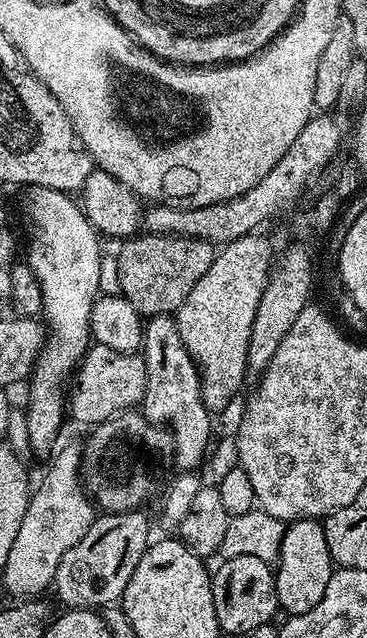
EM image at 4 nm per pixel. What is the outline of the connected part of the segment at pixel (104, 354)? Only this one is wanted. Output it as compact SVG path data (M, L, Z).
M92 345L73 375L73 385L69 390L70 417L72 414L77 421L84 422L87 428L94 428L114 414L136 409L145 396L146 383L145 364L138 353L122 354L113 352L113 348Z

